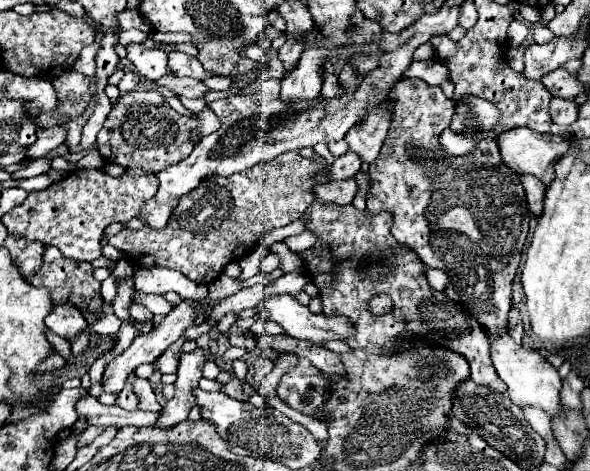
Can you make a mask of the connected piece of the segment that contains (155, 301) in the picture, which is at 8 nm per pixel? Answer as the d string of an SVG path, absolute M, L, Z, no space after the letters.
M134 293L132 299L136 303L142 303L144 307L148 307L156 317L168 315L172 311L172 305L164 297L160 297L160 295L140 295L140 293Z

